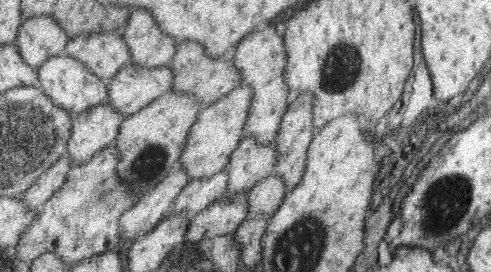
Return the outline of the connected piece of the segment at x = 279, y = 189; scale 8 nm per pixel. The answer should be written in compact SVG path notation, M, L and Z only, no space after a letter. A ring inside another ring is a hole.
M275 172L266 179L262 179L249 192L250 210L249 216L257 214L274 214L287 195L286 181Z

